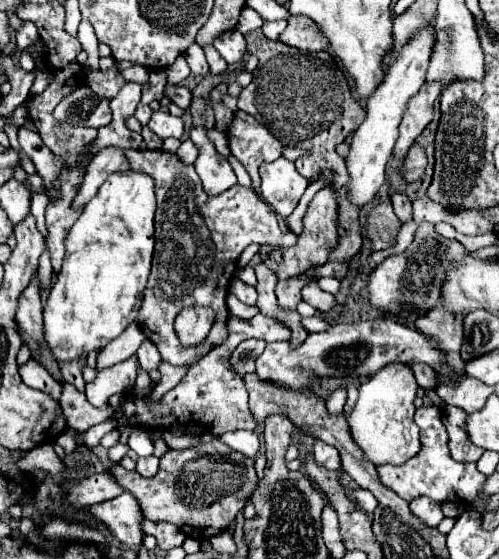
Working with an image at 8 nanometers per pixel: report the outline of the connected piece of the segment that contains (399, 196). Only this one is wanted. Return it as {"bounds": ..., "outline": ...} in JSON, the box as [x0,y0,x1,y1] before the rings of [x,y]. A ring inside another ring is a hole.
{"bounds":[390,192,408,222],"outline":[[[394,192],[390,200],[392,200],[394,212],[400,218],[400,222],[406,222],[408,220],[408,196],[406,196],[406,192]]]}

